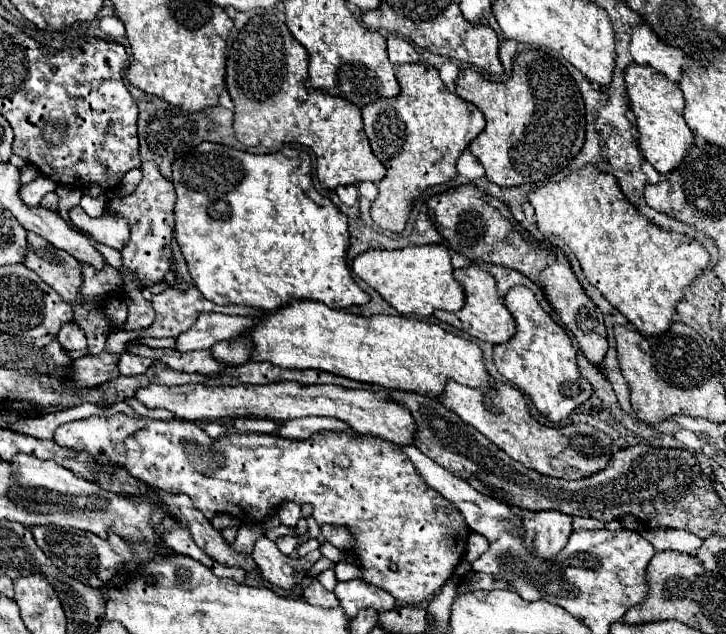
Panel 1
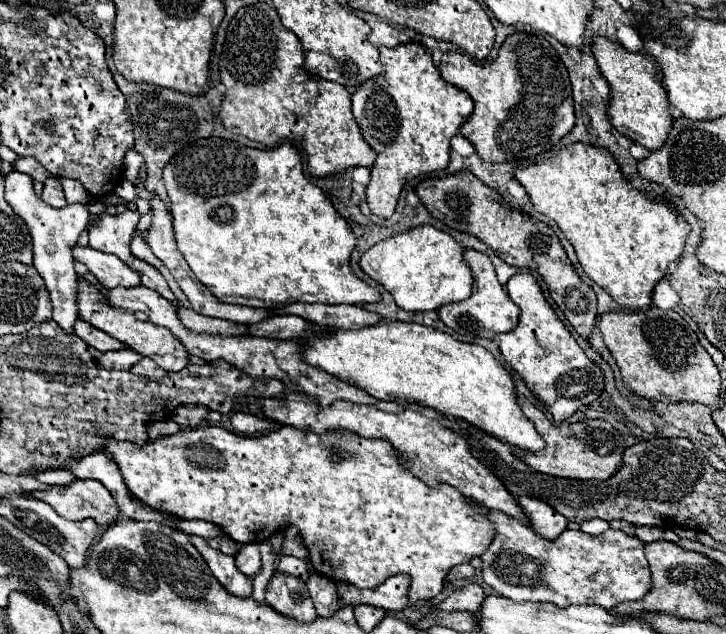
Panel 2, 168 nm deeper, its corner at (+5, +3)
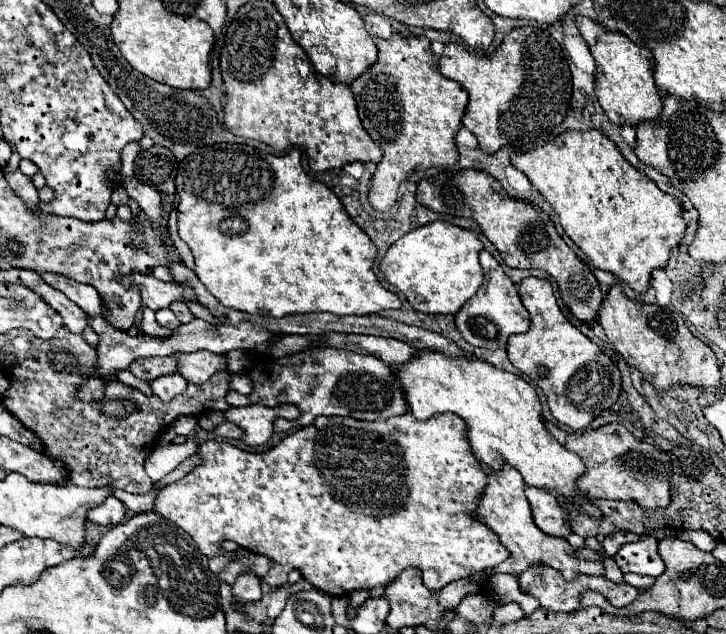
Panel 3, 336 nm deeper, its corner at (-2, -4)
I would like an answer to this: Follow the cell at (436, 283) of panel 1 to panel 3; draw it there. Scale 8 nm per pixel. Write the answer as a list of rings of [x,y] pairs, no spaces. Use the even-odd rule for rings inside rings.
[[[437,220],[401,236],[383,256],[379,272],[389,284],[405,294],[417,312],[455,314],[477,294],[483,282],[483,270],[479,264],[481,250],[483,244],[471,230]]]

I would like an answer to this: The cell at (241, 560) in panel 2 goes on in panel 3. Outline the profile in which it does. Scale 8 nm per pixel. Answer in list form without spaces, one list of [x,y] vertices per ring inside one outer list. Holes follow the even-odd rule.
[[[241,572],[233,584],[233,594],[241,602],[255,602],[261,598],[261,580],[253,572]]]

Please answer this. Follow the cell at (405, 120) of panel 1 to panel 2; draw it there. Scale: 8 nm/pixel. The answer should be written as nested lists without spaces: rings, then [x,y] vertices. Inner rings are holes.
[[[410,41],[410,43],[400,43],[396,47],[380,47],[378,51],[384,65],[384,75],[372,77],[356,87],[356,91],[352,93],[352,113],[362,129],[364,139],[378,155],[374,165],[370,167],[370,183],[366,187],[368,205],[374,215],[390,217],[394,213],[396,201],[400,197],[406,179],[418,177],[422,173],[446,169],[450,159],[450,139],[458,133],[460,125],[470,117],[474,107],[466,91],[452,87],[440,77],[436,65],[432,63],[430,51],[422,43]]]

